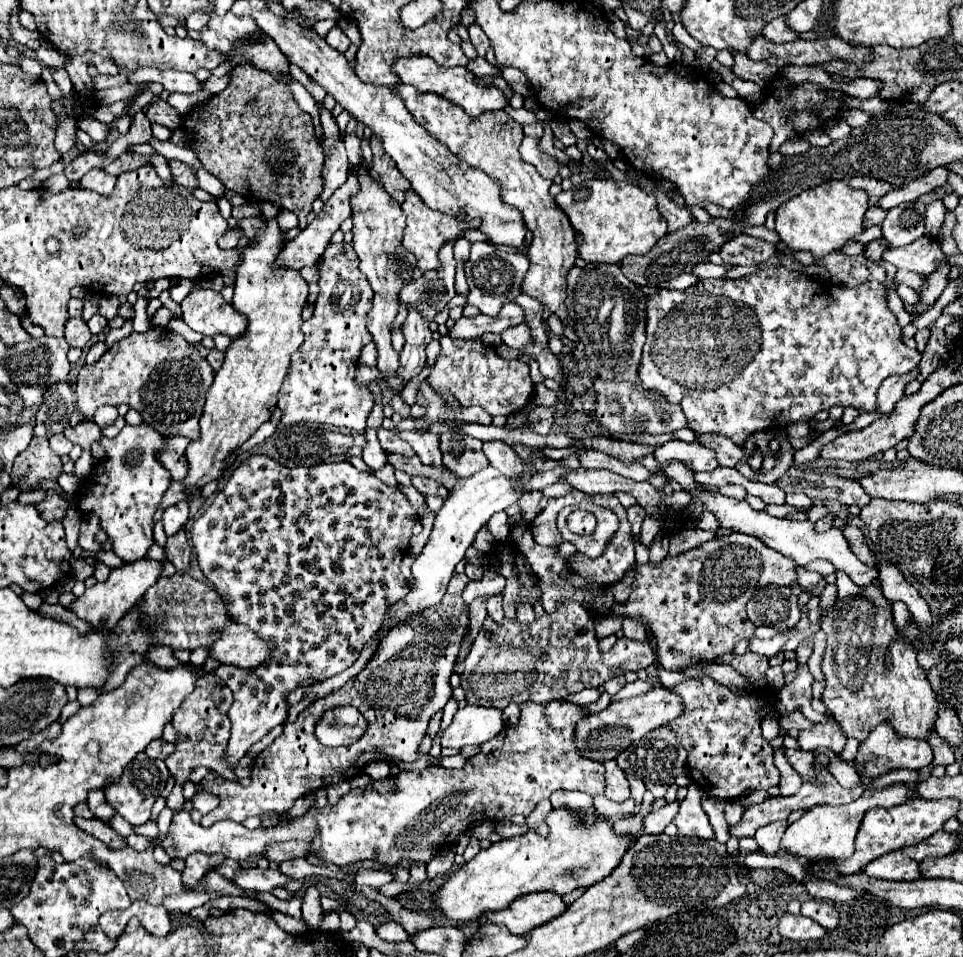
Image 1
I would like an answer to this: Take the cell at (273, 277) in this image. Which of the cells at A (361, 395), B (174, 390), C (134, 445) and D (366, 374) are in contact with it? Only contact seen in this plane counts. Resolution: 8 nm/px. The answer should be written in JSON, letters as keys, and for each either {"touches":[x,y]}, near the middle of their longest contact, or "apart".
{"A":{"touches":[289,362]},"B":{"touches":[202,407]},"C":{"touches":[163,495]},"D":"apart"}

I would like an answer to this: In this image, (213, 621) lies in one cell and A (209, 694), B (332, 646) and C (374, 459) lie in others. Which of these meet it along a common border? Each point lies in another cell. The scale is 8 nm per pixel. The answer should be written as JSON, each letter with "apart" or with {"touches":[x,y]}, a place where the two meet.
{"A":"apart","B":{"touches":[223,600]},"C":"apart"}

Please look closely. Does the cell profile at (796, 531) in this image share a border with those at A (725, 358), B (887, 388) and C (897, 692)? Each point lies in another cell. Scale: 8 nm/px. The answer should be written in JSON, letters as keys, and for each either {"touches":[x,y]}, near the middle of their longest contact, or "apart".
{"A":{"touches":[681,460]},"B":"apart","C":{"touches":[852,579]}}

